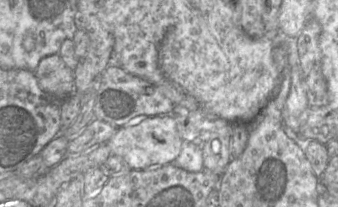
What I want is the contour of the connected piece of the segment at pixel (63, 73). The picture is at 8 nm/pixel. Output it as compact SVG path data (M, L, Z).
M58 54L43 58L35 75L40 88L58 101L63 101L75 91L74 70Z

